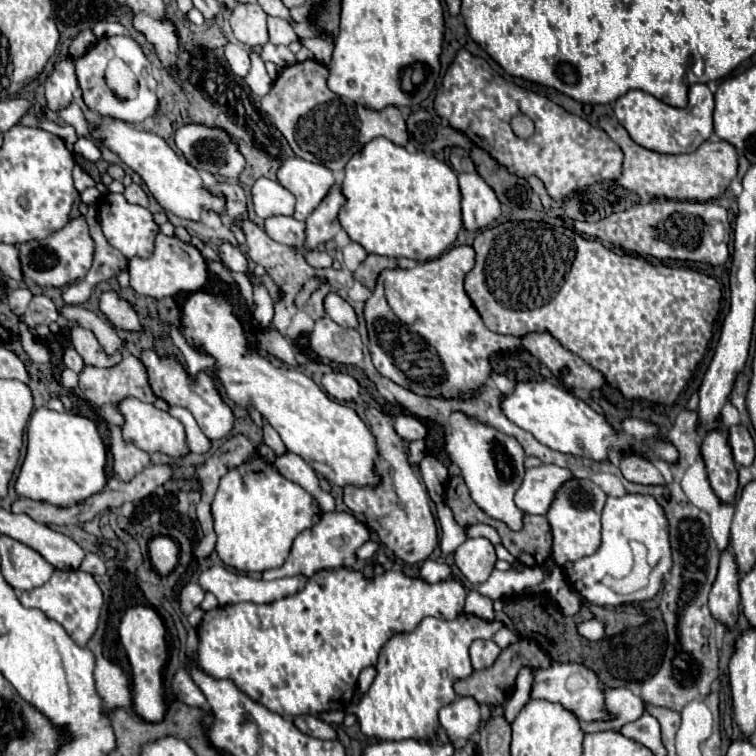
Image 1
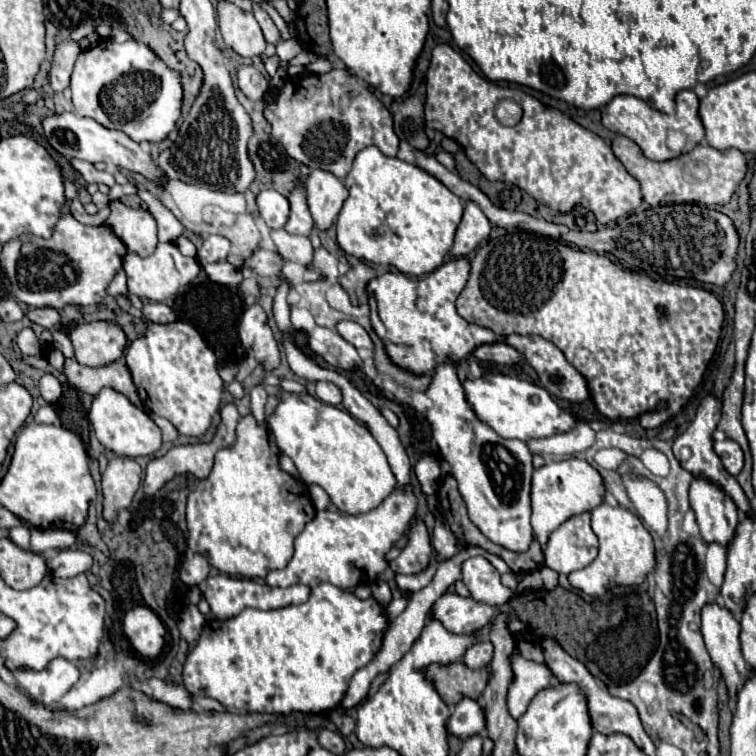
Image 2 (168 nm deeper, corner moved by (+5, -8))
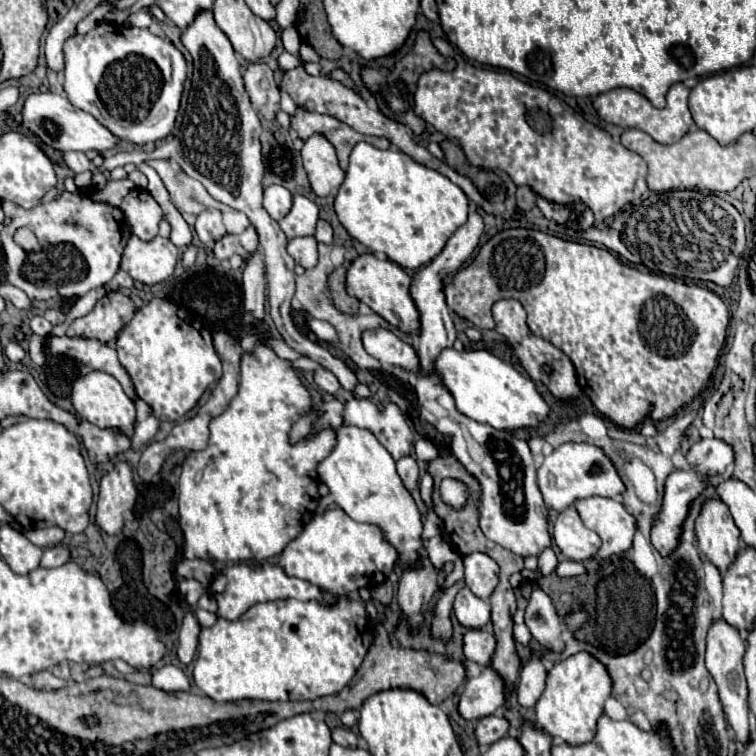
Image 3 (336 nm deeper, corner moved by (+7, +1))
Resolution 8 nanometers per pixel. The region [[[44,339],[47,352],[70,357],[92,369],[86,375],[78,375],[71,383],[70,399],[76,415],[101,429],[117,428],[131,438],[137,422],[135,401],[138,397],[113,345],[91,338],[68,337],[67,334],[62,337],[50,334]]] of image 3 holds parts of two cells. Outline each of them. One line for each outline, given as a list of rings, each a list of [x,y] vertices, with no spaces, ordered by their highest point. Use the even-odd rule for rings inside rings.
[[[50,334],[44,339],[47,352],[70,357],[78,363],[87,364],[92,370],[112,375],[133,402],[138,400],[132,379],[119,363],[117,350],[111,343],[105,344],[91,338],[68,337],[67,334],[62,337]]]
[[[91,370],[86,375],[78,375],[72,382],[70,399],[74,410],[76,411],[76,415],[93,423],[93,425],[97,425],[97,427],[101,429],[117,428],[130,438],[133,436],[135,424],[137,422],[135,402],[125,394],[125,391],[121,388],[121,384],[115,380],[115,377],[112,377],[112,375],[103,371]]]

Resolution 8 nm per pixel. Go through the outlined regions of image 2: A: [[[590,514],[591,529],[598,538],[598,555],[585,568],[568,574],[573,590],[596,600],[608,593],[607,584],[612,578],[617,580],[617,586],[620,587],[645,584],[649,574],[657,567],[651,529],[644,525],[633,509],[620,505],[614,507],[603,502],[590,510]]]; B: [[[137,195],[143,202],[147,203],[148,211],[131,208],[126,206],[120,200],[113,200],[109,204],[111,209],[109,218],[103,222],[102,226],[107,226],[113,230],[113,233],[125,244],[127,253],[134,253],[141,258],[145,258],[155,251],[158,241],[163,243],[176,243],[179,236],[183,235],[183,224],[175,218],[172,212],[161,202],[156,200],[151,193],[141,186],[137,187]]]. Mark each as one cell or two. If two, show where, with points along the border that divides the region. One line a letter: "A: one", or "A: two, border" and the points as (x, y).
A: one
B: two, border (148, 210), (157, 223), (158, 240)

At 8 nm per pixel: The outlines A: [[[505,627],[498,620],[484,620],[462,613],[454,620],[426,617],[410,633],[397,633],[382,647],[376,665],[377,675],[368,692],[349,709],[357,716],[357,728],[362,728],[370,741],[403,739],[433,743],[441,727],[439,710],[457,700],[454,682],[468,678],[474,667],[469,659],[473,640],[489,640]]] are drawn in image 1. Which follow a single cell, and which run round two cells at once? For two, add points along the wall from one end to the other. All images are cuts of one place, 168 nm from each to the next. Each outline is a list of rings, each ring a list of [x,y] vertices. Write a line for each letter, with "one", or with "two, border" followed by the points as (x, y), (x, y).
A: one

